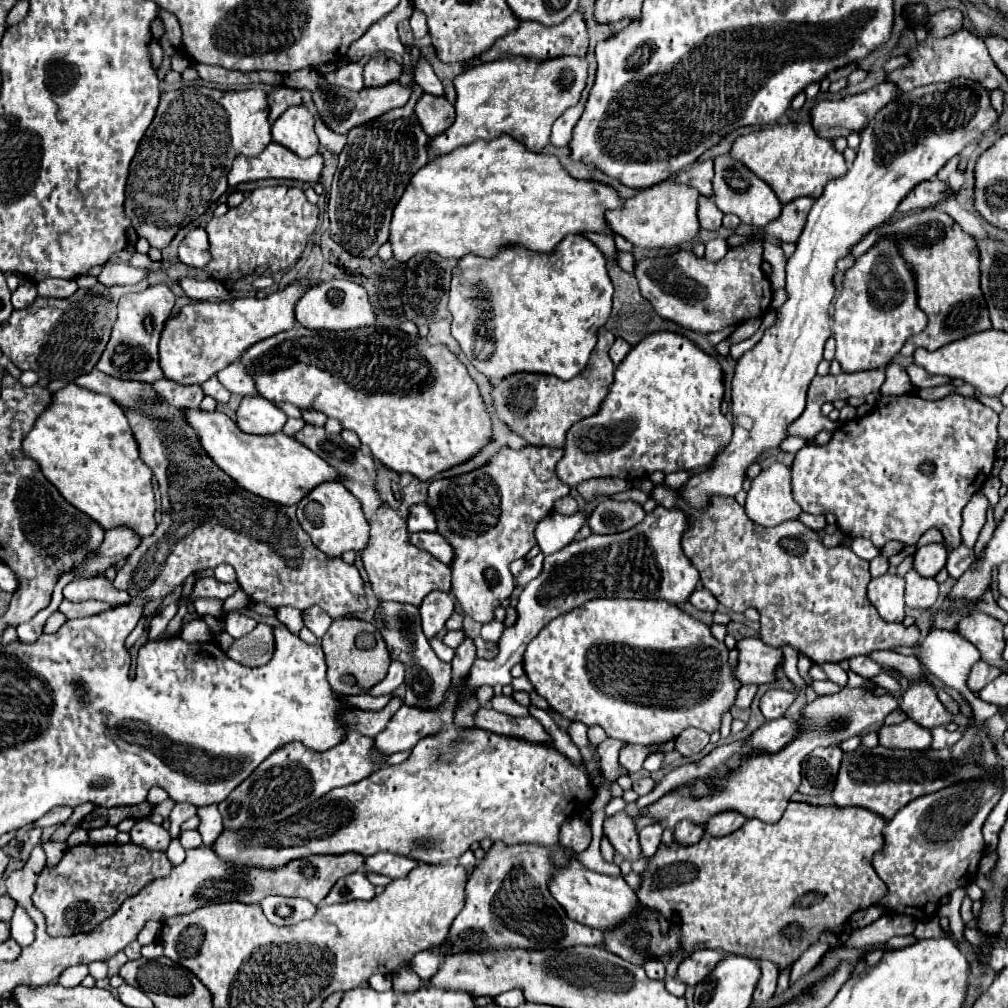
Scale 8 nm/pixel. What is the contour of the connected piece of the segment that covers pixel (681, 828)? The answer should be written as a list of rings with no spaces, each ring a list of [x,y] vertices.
[[[681,821],[673,831],[675,841],[679,845],[695,845],[703,837],[703,833],[705,833],[705,829],[701,825],[695,825],[689,821]]]

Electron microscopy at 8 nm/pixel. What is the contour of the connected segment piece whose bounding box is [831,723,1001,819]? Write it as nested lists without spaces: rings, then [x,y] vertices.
[[[971,723],[971,727],[963,733],[963,739],[951,747],[951,753],[945,753],[945,749],[919,751],[919,769],[917,769],[917,751],[859,747],[851,753],[845,753],[831,797],[839,807],[847,805],[865,807],[883,815],[885,819],[893,819],[893,815],[899,809],[903,809],[909,801],[921,795],[935,793],[957,781],[979,779],[987,773],[997,773],[999,769],[1001,769],[999,755],[995,753],[987,729],[981,723],[979,725]]]

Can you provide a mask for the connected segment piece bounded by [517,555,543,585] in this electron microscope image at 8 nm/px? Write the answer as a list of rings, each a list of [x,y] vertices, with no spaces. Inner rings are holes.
[[[537,555],[527,563],[523,573],[517,577],[517,585],[527,585],[531,579],[535,579],[541,573],[541,569],[543,569],[543,557]]]

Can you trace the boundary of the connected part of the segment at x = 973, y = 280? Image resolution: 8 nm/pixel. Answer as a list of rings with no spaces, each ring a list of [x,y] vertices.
[[[923,209],[891,221],[881,229],[881,233],[897,235],[905,261],[909,261],[917,273],[919,307],[929,317],[927,327],[903,345],[901,355],[913,355],[917,347],[935,351],[971,333],[991,329],[989,309],[981,291],[981,259],[977,255],[977,241],[965,233],[955,219],[937,209]]]

